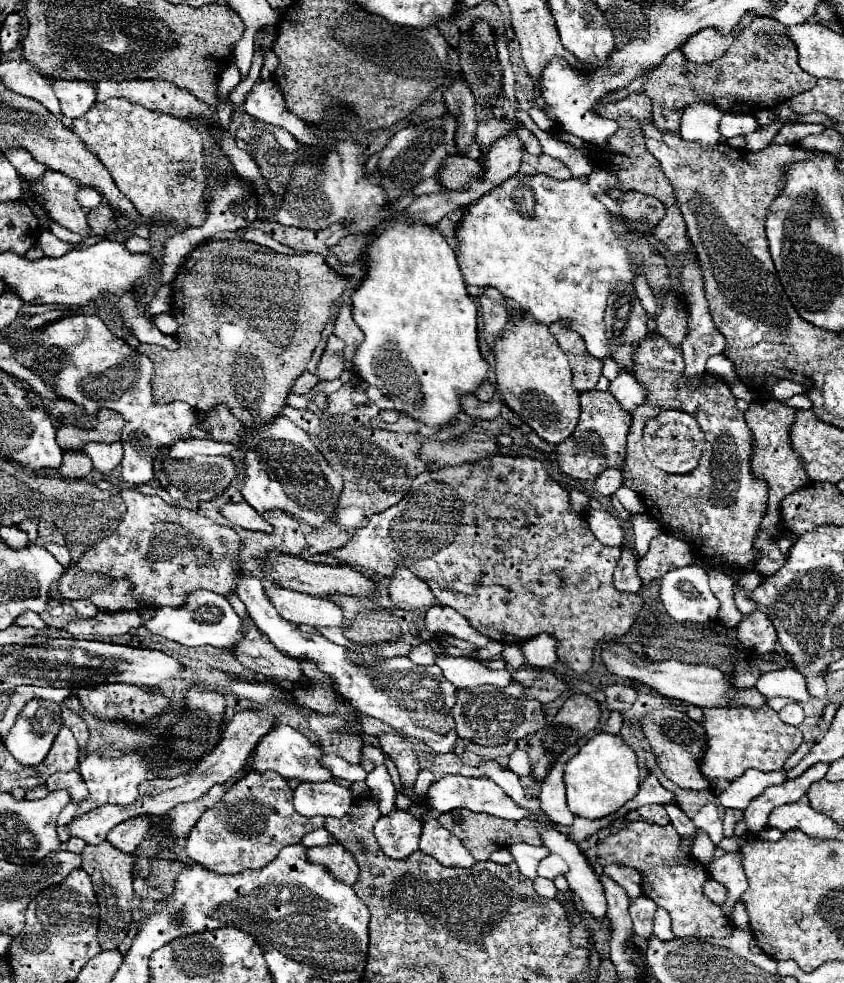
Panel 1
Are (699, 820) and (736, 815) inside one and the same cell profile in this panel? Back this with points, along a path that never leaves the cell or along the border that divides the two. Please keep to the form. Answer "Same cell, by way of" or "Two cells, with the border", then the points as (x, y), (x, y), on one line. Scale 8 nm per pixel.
Two cells, with the border (722, 809), (722, 822), (724, 826), (725, 837)

